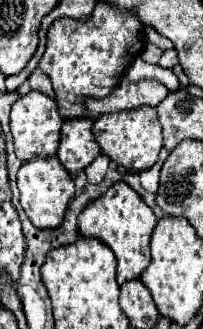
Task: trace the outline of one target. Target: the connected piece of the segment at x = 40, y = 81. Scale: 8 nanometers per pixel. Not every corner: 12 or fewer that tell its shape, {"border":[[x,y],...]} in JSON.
{"border":[[39,68],[17,88],[19,96],[33,90],[55,96],[51,80]]}

